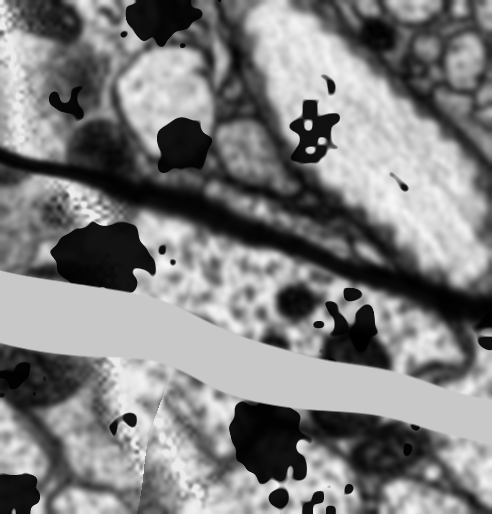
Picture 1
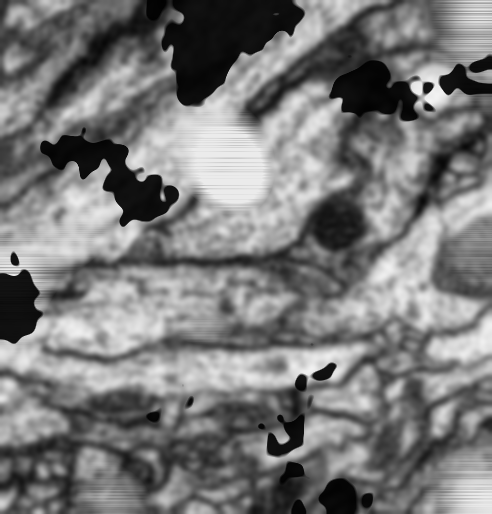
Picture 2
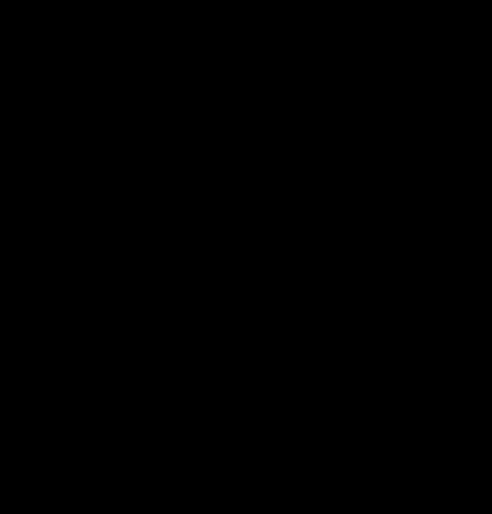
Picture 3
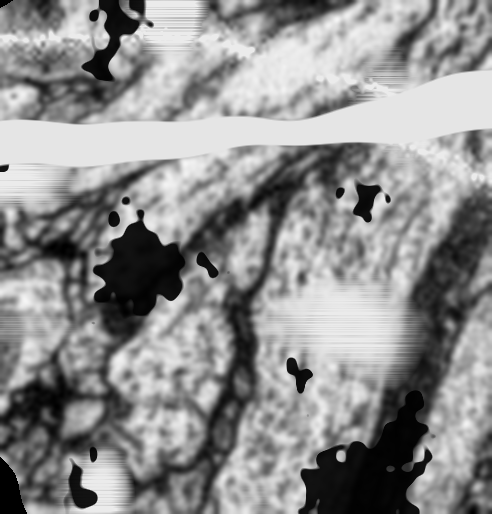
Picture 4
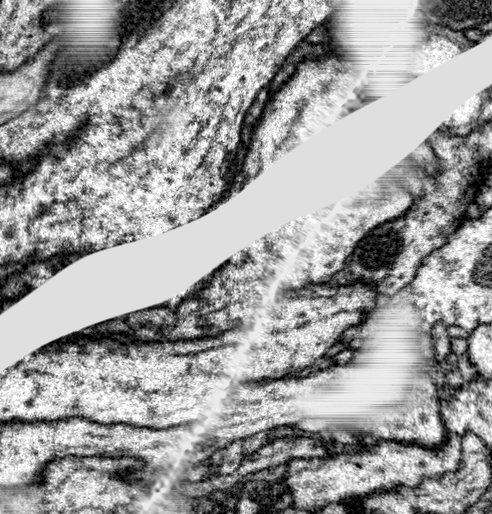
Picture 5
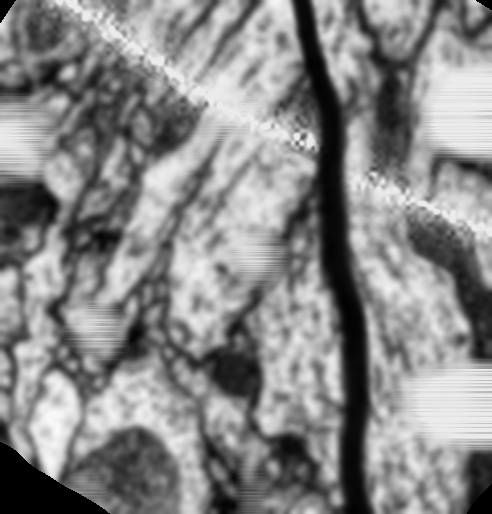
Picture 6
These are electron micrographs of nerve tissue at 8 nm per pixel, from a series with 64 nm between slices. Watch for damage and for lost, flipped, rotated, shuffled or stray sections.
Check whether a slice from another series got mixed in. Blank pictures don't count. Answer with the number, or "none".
1

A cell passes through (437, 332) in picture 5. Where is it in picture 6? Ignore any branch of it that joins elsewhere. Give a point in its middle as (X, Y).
(90, 363)

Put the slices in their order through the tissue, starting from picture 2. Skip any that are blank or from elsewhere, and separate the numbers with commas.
2, 5, 6, 4

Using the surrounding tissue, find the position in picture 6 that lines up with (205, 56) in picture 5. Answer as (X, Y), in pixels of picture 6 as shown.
(409, 375)

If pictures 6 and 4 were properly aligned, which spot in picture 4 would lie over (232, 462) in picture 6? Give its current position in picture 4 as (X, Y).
(65, 386)

